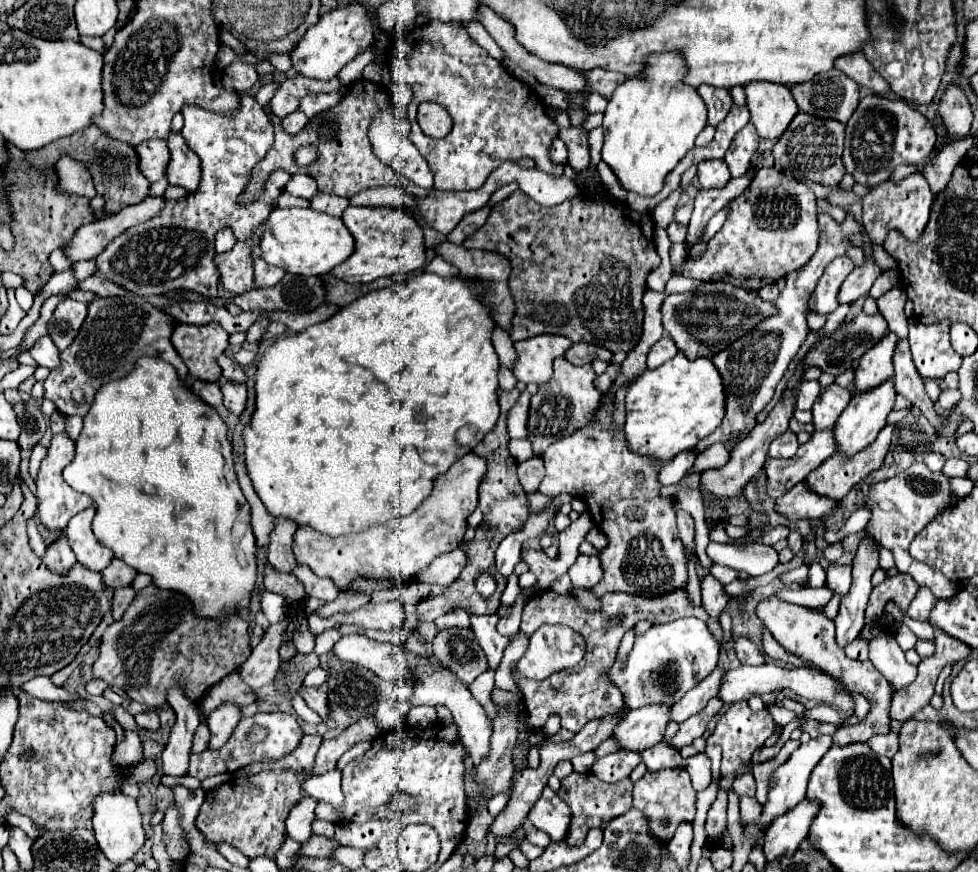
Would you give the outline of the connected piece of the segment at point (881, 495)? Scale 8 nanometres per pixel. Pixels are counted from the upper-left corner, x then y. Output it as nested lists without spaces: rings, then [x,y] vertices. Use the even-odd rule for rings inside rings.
[[[923,462],[913,464],[911,468],[907,468],[905,472],[877,482],[871,486],[869,490],[869,498],[867,498],[867,506],[873,510],[873,516],[867,524],[867,532],[871,536],[875,536],[877,540],[881,540],[881,546],[893,552],[895,558],[895,566],[899,572],[907,572],[915,578],[915,582],[919,586],[929,588],[937,598],[949,598],[953,596],[953,590],[959,590],[957,582],[949,582],[943,574],[929,570],[925,564],[913,560],[907,552],[909,542],[925,528],[929,526],[929,522],[933,522],[933,518],[937,518],[937,514],[951,510],[953,506],[957,506],[959,498],[951,492],[951,478],[945,476],[941,470],[939,472],[931,472]]]

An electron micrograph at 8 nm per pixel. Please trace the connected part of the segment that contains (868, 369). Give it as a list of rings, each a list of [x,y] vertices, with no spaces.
[[[889,332],[885,338],[881,338],[881,342],[877,342],[877,346],[873,346],[873,350],[863,354],[855,370],[855,392],[869,390],[893,376],[893,352],[897,342],[899,338],[895,332]]]

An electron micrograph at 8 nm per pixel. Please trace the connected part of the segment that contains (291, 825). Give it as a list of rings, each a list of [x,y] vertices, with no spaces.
[[[303,798],[297,808],[293,808],[293,812],[289,814],[289,820],[287,820],[287,834],[305,844],[309,838],[311,838],[311,822],[315,818],[315,806],[317,806],[317,800],[315,798]]]

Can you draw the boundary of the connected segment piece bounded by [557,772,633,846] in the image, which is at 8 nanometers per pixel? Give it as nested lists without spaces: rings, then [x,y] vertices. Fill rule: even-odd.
[[[573,772],[571,776],[563,778],[557,796],[561,796],[571,808],[571,826],[569,826],[569,834],[565,836],[565,844],[581,846],[587,838],[587,832],[593,826],[605,826],[615,816],[625,814],[631,808],[631,788],[633,788],[631,778],[623,778],[615,784],[607,784],[599,780],[593,772],[583,772],[583,774]]]

